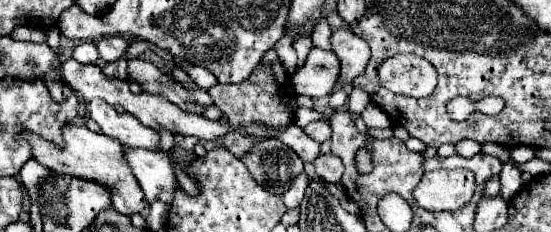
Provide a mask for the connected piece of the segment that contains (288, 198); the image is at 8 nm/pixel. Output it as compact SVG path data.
M301 173L301 175L299 175L295 181L293 181L291 189L289 189L287 193L283 193L283 203L285 203L285 207L287 207L287 209L299 207L299 203L303 201L303 193L305 193L307 183L309 183L309 179L307 179L307 177Z

